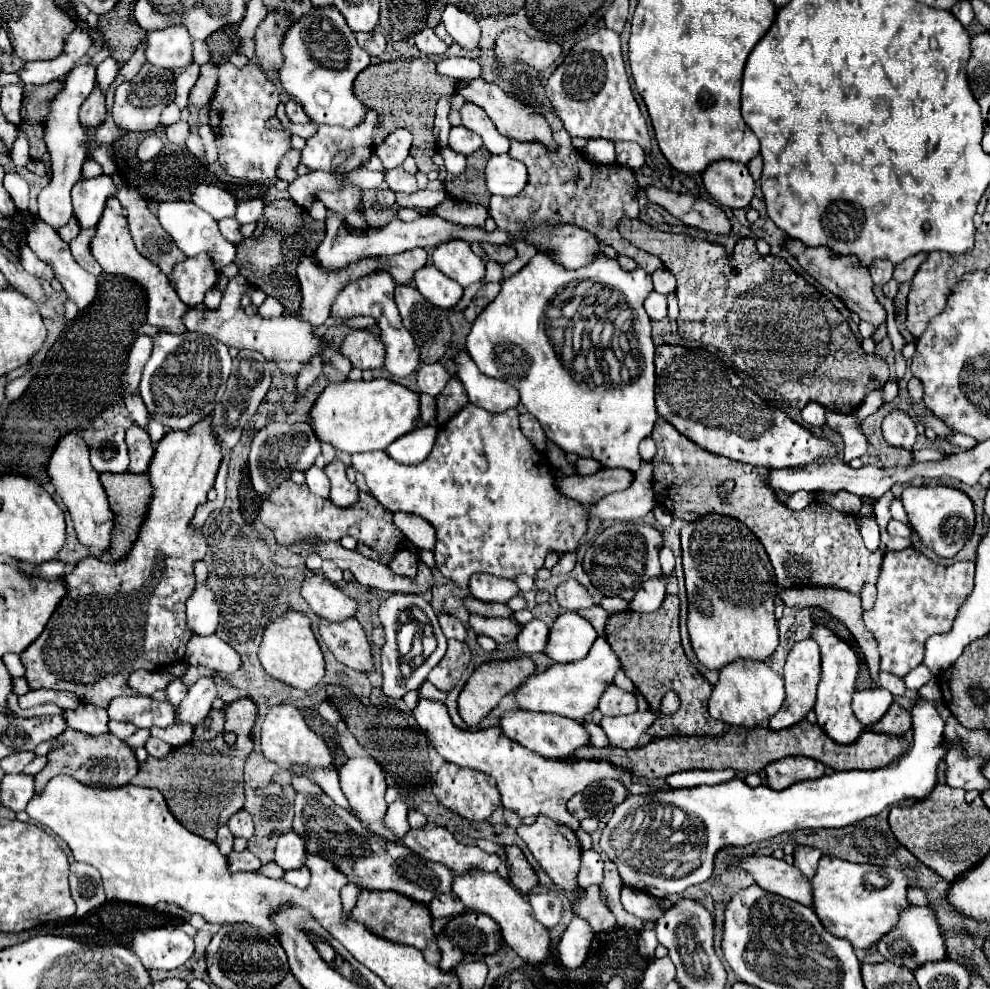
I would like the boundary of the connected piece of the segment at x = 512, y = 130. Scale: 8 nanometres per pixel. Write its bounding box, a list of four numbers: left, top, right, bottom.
[461,78,557,152]

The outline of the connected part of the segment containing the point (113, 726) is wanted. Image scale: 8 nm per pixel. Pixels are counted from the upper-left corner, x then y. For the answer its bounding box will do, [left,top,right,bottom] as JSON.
[109,722,137,740]

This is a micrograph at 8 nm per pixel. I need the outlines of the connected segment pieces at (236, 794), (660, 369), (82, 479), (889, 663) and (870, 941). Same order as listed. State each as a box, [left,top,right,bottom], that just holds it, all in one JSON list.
[[135,698,257,840],[655,344,837,468],[47,432,115,554],[863,548,973,678],[811,856,909,950]]

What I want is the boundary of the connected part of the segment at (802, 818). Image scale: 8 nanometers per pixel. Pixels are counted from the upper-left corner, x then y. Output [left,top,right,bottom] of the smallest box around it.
[601,702,949,898]

